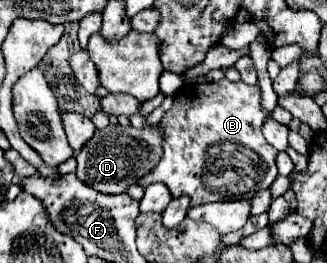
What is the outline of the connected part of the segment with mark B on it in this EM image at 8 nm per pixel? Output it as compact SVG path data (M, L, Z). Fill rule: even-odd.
M220 79L182 87L160 121L164 127L164 155L138 185L146 187L160 181L170 189L172 197L188 195L192 205L252 199L260 189L268 189L278 175L274 163L278 151L274 151L262 135L266 117L268 113L260 105L258 85L252 87L242 81L232 83Z

